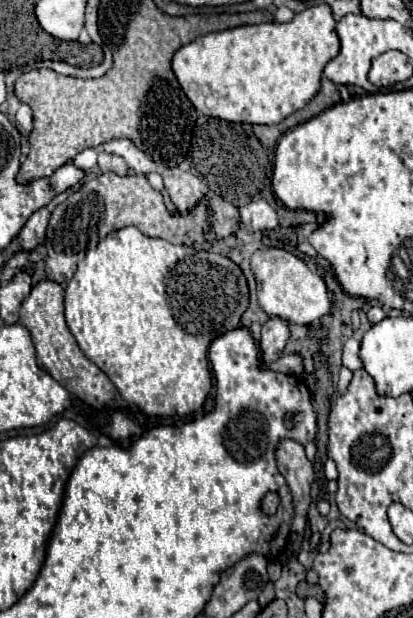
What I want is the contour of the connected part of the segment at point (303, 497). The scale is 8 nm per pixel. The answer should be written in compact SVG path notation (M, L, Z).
M286 438L278 444L276 460L282 476L286 478L292 496L294 496L294 522L292 530L302 534L308 522L308 506L310 506L310 484L314 480L314 468L304 454L304 446Z

